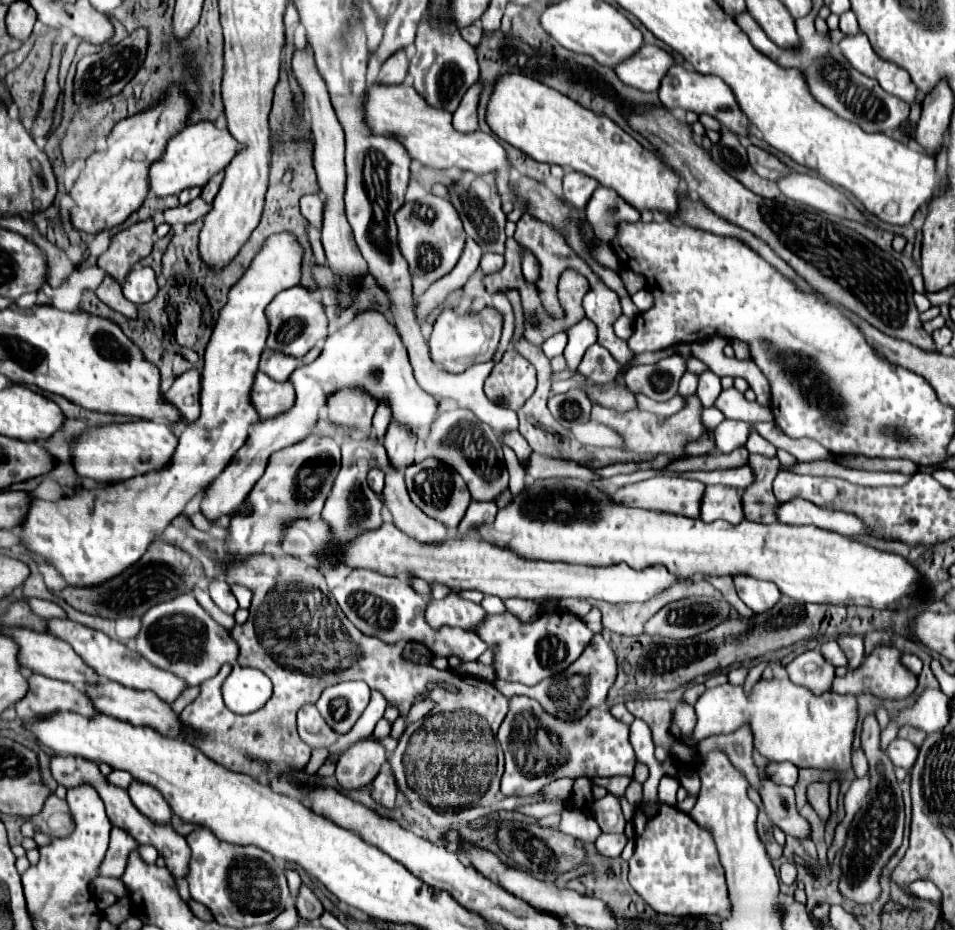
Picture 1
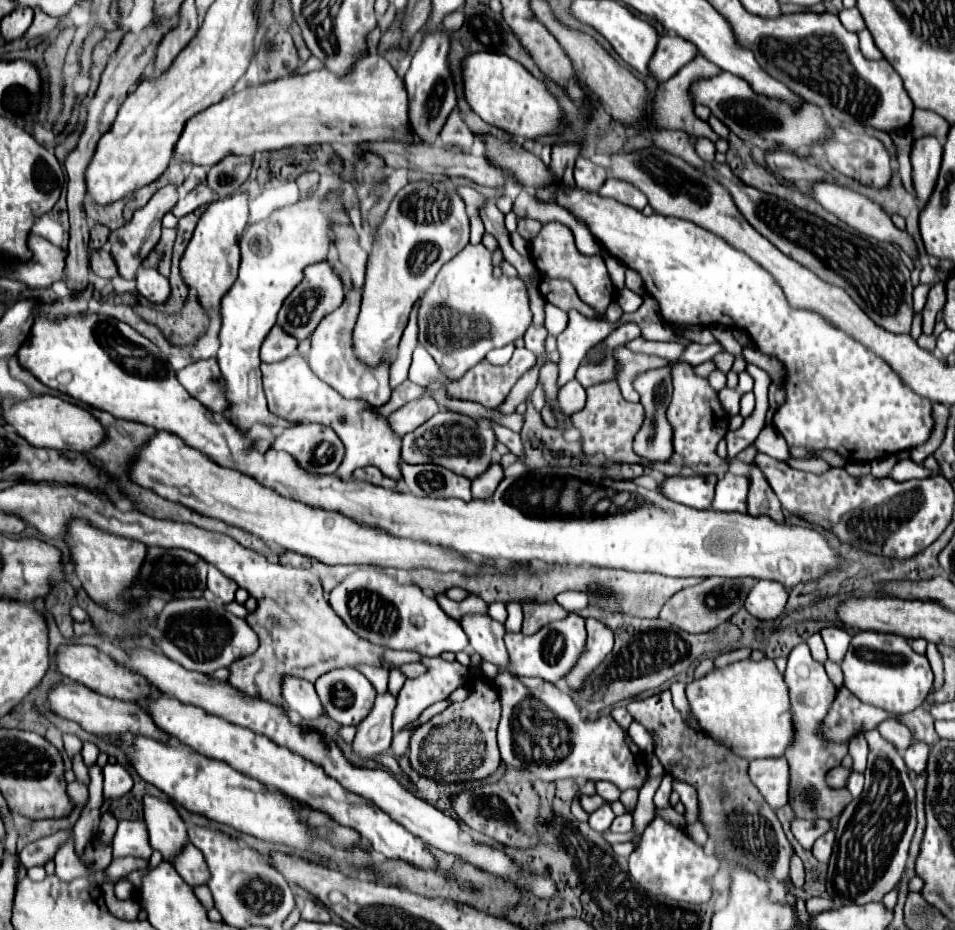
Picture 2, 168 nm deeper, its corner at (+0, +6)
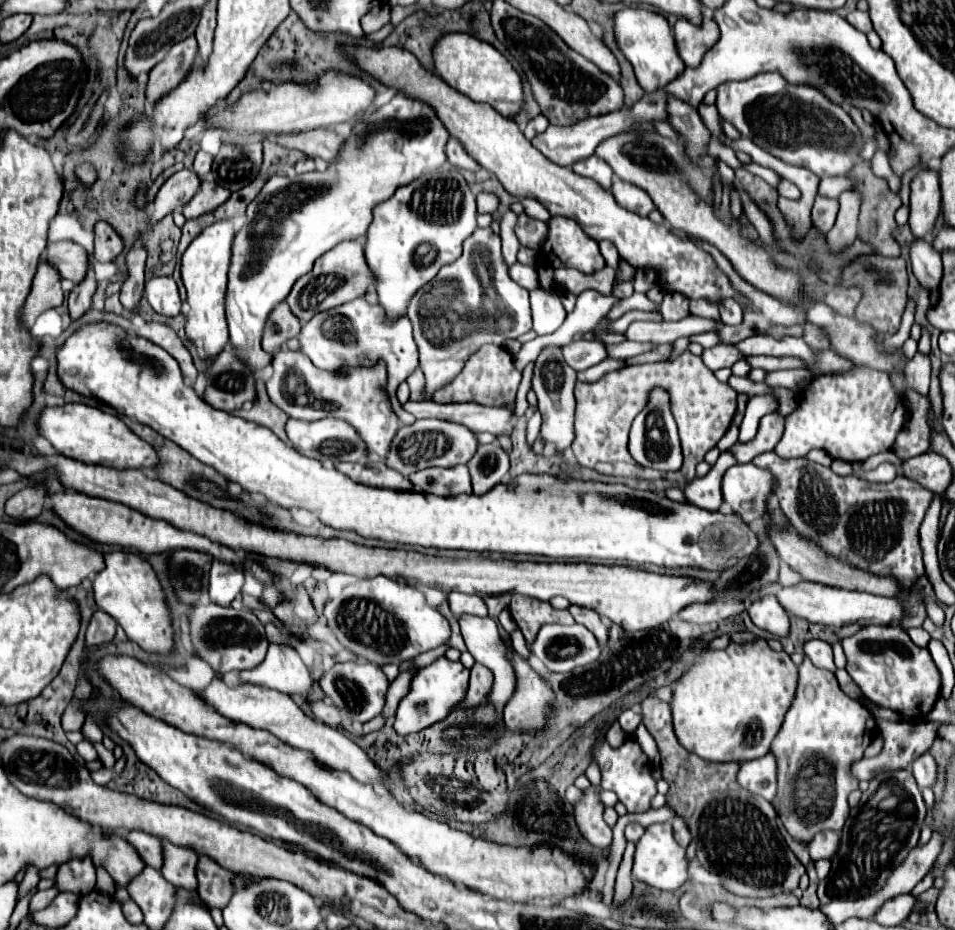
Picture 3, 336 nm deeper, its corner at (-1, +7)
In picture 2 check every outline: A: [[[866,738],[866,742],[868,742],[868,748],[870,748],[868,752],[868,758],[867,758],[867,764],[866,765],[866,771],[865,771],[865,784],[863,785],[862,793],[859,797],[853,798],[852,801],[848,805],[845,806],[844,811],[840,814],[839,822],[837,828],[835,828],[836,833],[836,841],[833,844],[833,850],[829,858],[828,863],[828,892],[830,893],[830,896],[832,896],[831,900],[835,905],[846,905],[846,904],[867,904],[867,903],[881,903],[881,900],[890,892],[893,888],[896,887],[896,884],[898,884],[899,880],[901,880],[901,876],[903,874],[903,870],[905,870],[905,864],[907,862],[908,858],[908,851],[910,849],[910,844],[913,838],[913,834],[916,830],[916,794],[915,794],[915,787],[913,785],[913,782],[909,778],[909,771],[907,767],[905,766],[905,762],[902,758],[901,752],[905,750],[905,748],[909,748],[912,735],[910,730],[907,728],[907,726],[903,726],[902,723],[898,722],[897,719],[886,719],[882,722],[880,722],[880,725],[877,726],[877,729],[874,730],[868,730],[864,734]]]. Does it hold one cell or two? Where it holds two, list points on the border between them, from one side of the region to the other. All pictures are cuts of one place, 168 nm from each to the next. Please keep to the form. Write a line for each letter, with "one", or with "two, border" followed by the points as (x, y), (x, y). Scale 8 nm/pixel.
A: two, border (878, 729), (889, 741), (900, 753)

